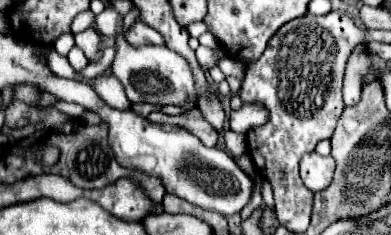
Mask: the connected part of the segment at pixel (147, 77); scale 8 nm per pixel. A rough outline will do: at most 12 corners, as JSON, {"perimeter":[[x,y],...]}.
{"perimeter":[[118,21],[112,74],[132,104],[186,104],[188,62],[166,46],[124,40]]}

